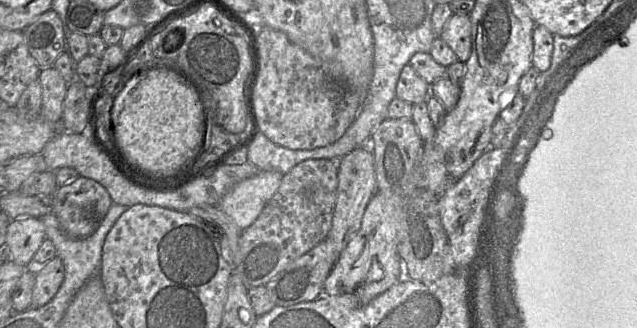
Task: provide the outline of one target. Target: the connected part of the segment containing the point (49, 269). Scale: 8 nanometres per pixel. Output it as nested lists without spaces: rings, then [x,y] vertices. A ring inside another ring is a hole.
[[[55,256],[44,265],[35,265],[31,260],[26,266],[26,270],[35,274],[31,307],[39,308],[54,297],[63,282],[64,266],[62,260]]]

